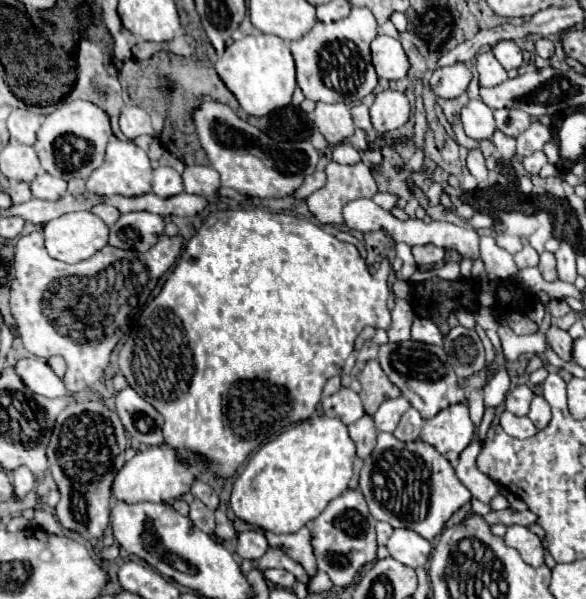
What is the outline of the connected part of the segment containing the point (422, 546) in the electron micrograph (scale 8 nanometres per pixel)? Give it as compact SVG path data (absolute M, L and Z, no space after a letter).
M396 528L386 546L392 558L410 568L426 566L432 552L432 544L408 528Z

